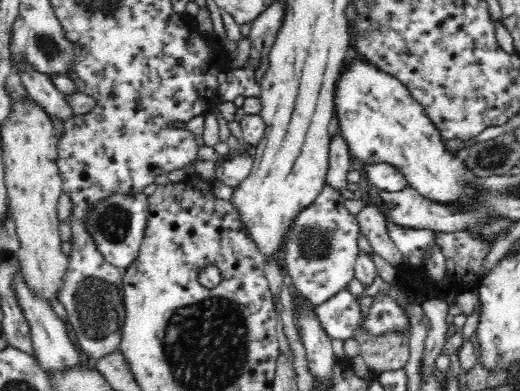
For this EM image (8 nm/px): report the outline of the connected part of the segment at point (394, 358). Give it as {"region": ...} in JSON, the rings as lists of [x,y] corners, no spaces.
{"region":[[[356,329],[354,338],[360,344],[360,355],[373,374],[388,374],[406,366],[409,359],[408,335],[390,333],[372,337],[362,335]]]}

